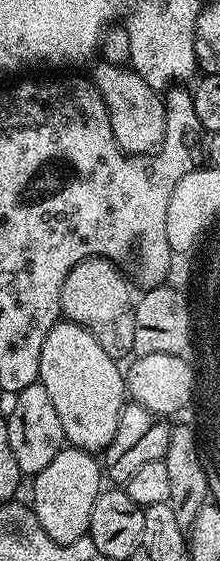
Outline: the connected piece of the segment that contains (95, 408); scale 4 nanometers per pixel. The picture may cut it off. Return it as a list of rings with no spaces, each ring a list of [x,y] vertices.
[[[59,321],[48,337],[44,337],[44,349],[40,349],[38,382],[48,389],[48,397],[52,397],[52,409],[56,409],[56,417],[60,417],[60,425],[66,434],[65,442],[71,447],[79,447],[81,451],[105,452],[112,437],[116,437],[116,425],[127,398],[124,371],[119,360],[108,357],[88,329],[69,321]]]

